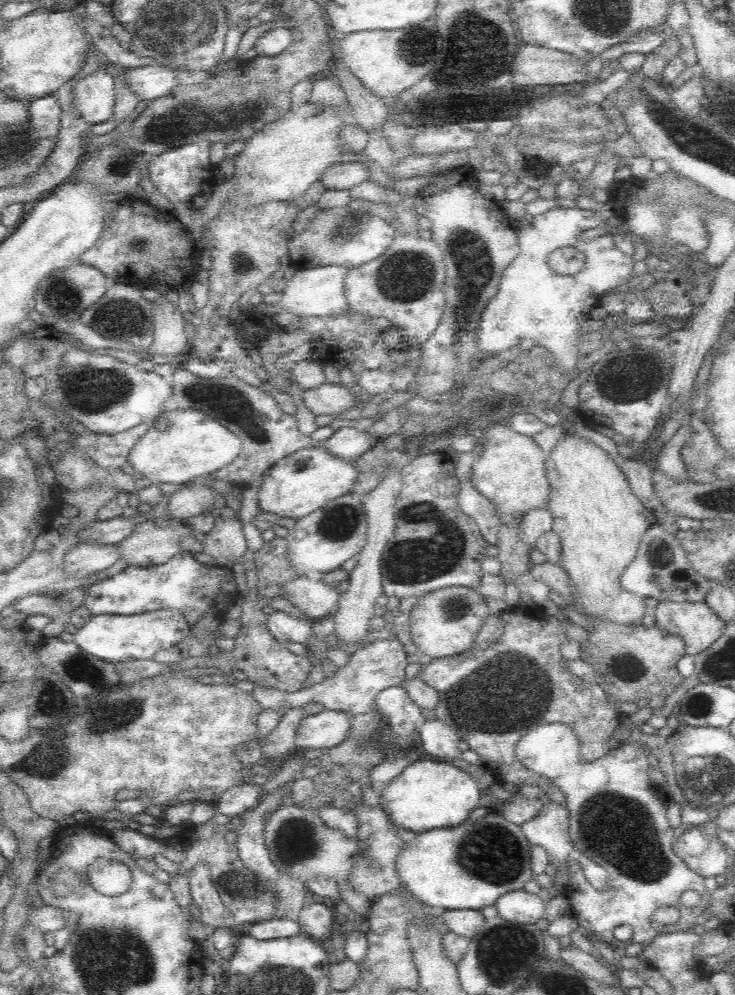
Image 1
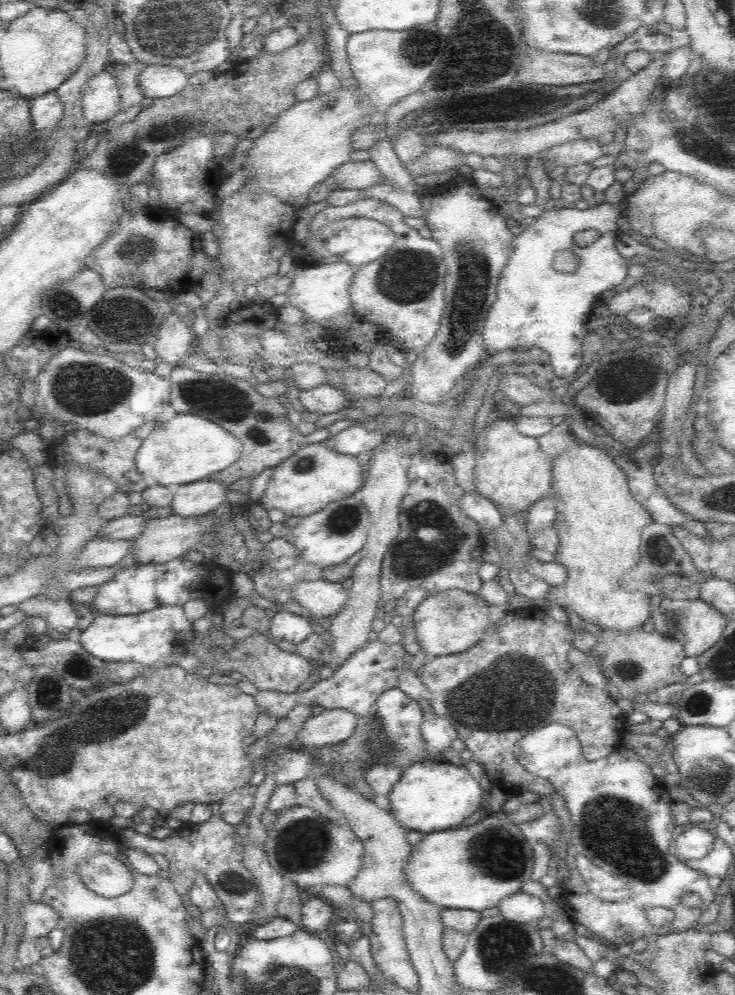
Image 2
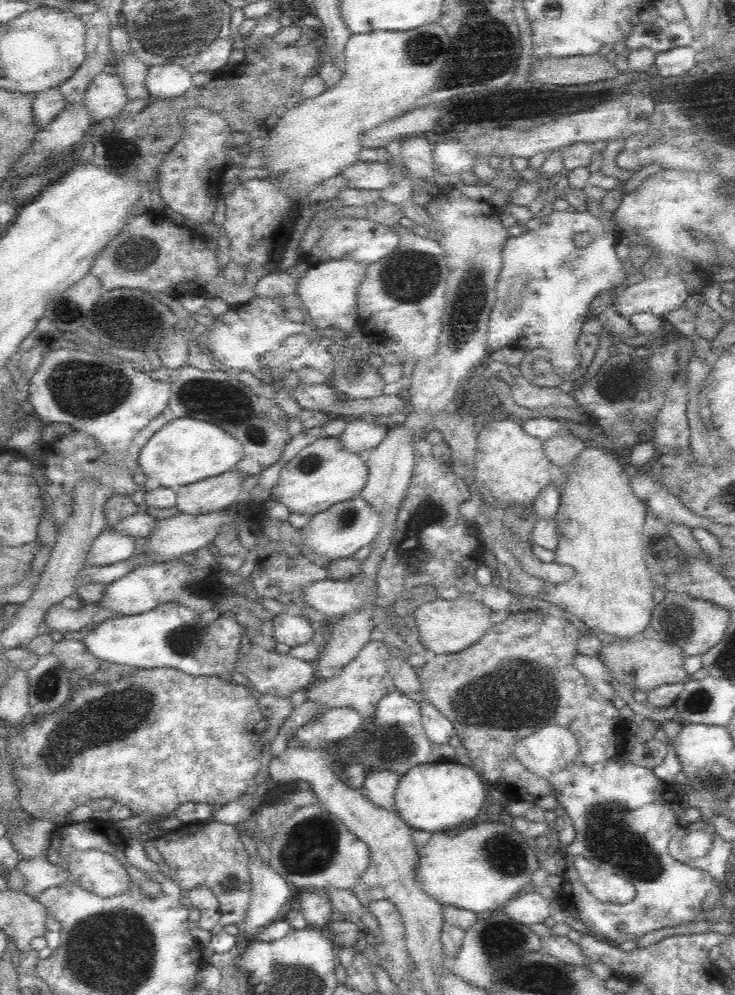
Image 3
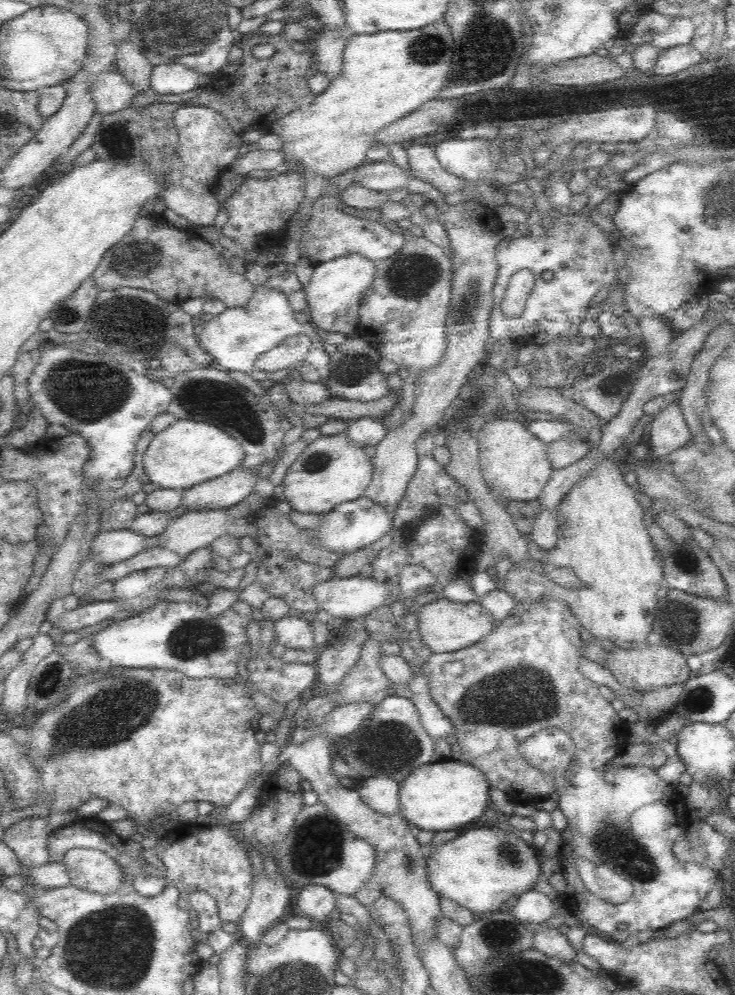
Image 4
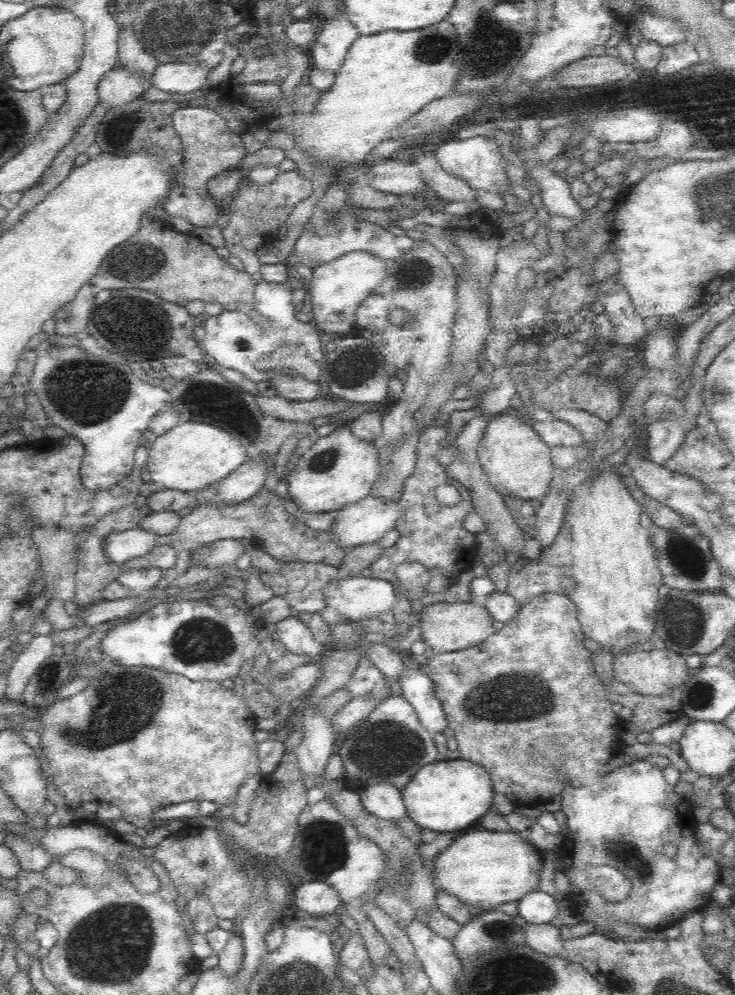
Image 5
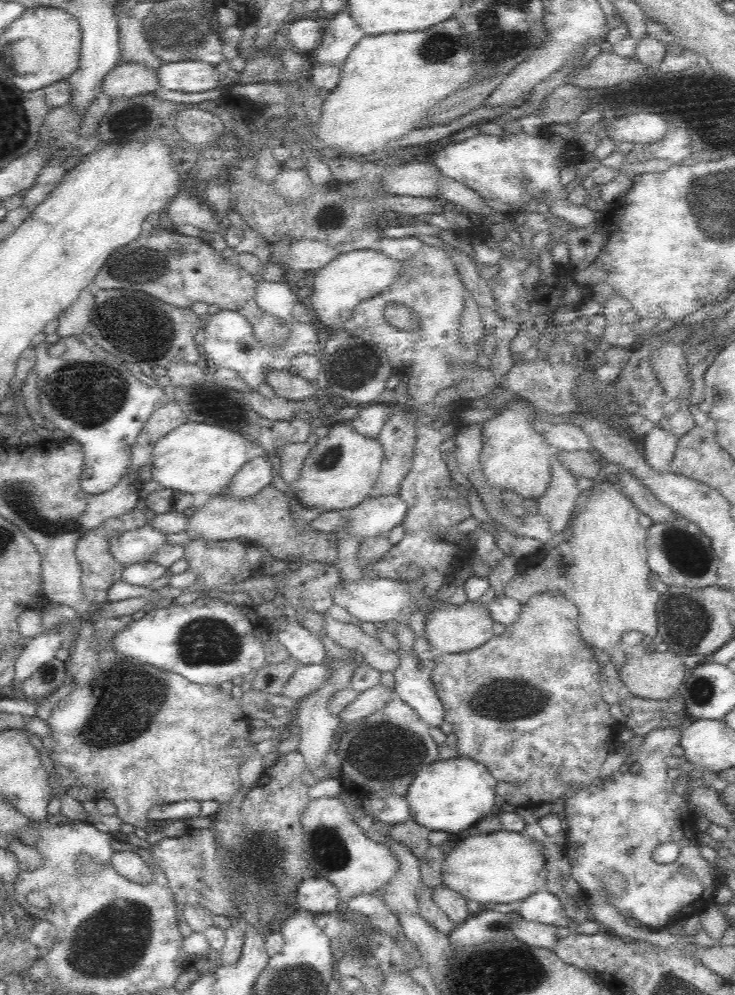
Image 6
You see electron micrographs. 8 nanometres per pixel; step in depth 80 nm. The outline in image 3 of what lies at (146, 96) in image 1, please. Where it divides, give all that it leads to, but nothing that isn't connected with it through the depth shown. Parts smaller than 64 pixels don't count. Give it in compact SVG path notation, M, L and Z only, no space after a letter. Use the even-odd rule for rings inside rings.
M178 64L150 66L144 78L150 97L162 99L182 96L192 83L192 75Z

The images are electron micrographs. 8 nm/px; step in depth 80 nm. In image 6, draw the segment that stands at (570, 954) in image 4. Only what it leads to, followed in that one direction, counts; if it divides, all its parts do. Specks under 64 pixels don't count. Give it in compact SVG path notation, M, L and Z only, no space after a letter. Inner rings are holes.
M515 915L512 922L512 932L518 940L524 940L528 946L533 948L548 948L554 950L558 936L556 935L557 926L554 924L540 924L528 922L520 916Z

